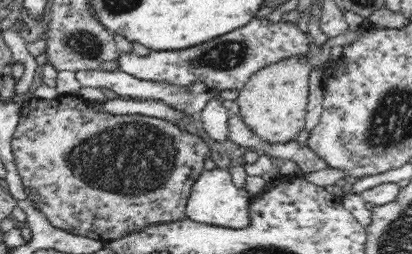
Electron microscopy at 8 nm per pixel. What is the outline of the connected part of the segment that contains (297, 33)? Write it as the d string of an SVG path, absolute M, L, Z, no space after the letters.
M252 18L244 27L230 33L185 47L171 50L154 50L139 55L133 50L119 52L118 70L136 79L190 87L201 83L209 89L242 89L248 78L259 69L272 65L286 57L306 57L311 47L311 39L304 28L292 24L270 24L267 20Z

